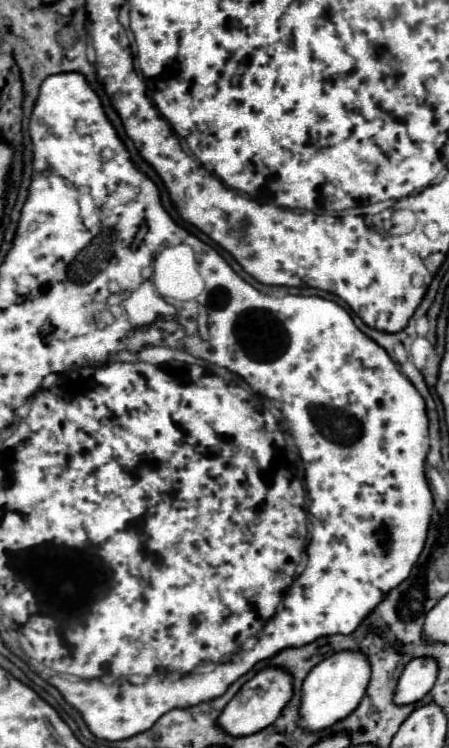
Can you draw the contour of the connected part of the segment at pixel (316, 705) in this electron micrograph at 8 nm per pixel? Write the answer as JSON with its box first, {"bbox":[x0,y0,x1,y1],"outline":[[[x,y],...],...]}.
{"bbox":[299,652,371,732],"outline":[[[337,652],[319,662],[303,680],[301,704],[299,704],[299,728],[307,732],[321,732],[335,722],[347,718],[361,702],[369,684],[371,666],[361,652]]]}

